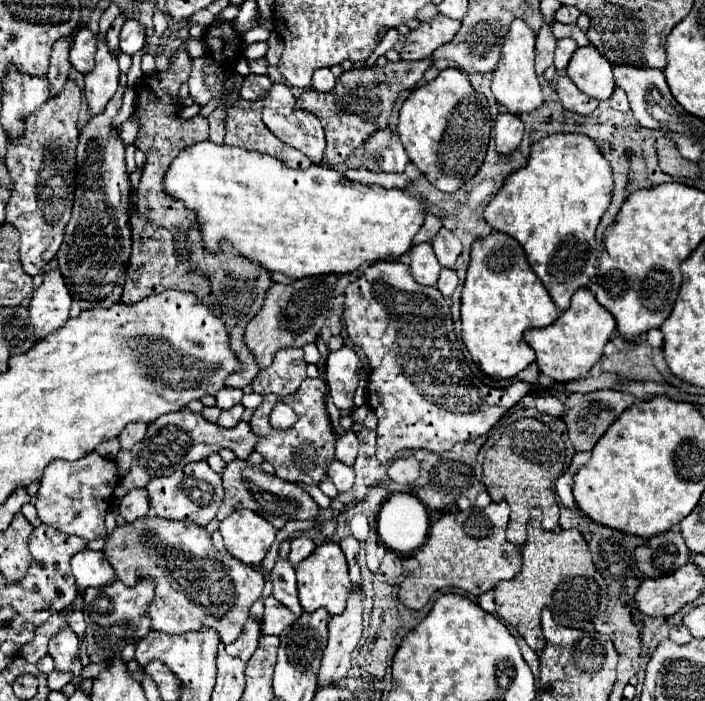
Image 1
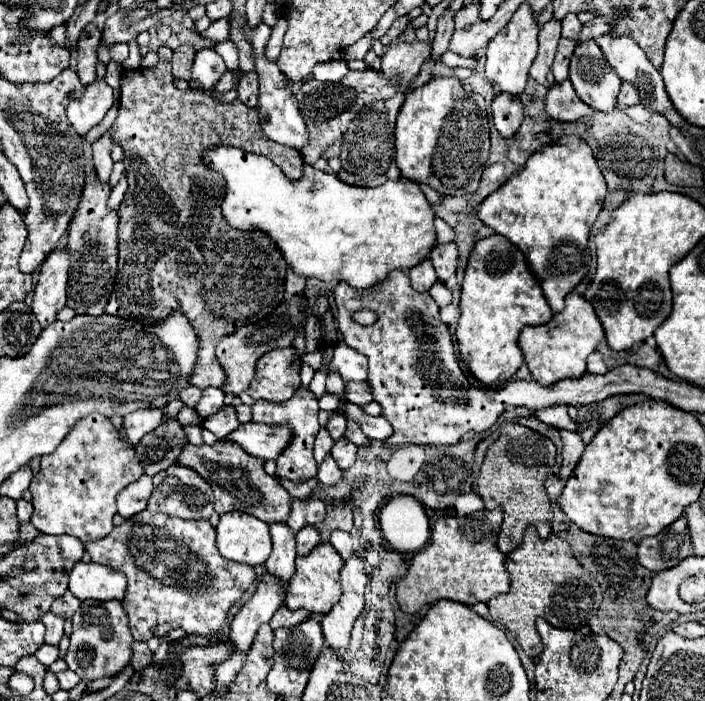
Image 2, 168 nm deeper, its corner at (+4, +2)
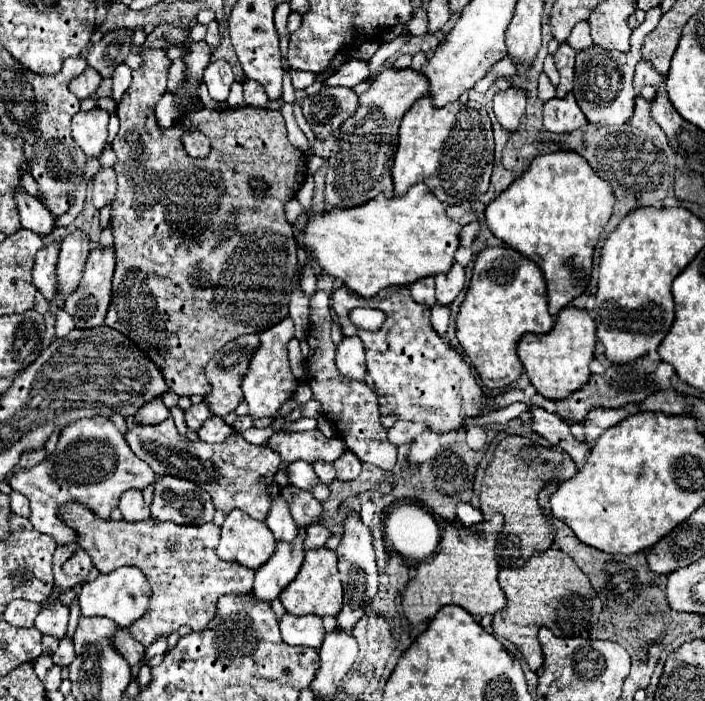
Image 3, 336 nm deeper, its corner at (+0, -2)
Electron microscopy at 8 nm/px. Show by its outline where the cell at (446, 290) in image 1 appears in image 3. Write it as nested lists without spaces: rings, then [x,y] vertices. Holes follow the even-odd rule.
[[[435,304],[435,306],[431,308],[431,326],[433,326],[433,330],[435,330],[441,338],[445,338],[445,334],[447,334],[449,314],[451,314],[451,310],[449,310],[449,308],[441,308],[439,304]]]

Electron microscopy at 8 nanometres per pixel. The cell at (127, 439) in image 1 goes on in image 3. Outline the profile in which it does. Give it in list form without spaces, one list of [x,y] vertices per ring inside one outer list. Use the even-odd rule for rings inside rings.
[[[151,400],[149,404],[143,404],[137,414],[135,414],[135,422],[137,424],[159,424],[163,420],[169,418],[169,410],[167,406],[159,400]]]

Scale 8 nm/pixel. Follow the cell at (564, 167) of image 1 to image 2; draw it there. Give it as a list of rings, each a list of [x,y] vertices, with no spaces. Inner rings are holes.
[[[569,136],[567,142],[553,142],[533,152],[519,174],[511,176],[499,190],[489,194],[481,202],[477,214],[483,224],[493,228],[495,234],[509,238],[517,248],[521,248],[533,274],[541,282],[541,288],[545,292],[545,298],[551,310],[561,312],[561,308],[565,306],[565,296],[589,272],[589,262],[591,262],[591,254],[587,246],[589,232],[591,232],[593,222],[597,220],[597,214],[603,208],[605,196],[607,196],[607,184],[601,176],[601,170],[597,166],[597,160],[589,144],[583,142],[581,138]]]

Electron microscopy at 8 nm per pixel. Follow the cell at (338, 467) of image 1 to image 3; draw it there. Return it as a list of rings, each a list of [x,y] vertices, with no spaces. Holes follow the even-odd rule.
[[[315,462],[313,464],[313,468],[315,468],[315,474],[319,476],[319,480],[323,482],[323,484],[331,484],[333,480],[335,480],[335,468],[333,468],[333,464],[329,464],[329,462]]]

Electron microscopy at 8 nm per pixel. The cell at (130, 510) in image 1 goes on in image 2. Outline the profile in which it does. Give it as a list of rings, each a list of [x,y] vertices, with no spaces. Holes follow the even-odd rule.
[[[141,476],[137,482],[125,486],[117,494],[117,512],[123,518],[131,518],[147,508],[149,496],[151,496],[151,478]]]

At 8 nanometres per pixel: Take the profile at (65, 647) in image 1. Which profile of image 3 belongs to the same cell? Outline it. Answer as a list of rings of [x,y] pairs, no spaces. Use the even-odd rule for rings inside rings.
[[[51,602],[51,604],[45,604],[43,610],[39,612],[35,620],[35,628],[41,630],[43,634],[61,638],[67,632],[67,622],[69,622],[69,608],[61,602]]]

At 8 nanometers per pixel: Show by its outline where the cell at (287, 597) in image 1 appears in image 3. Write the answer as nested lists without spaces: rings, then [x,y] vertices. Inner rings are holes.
[[[271,482],[267,492],[269,492],[269,498],[271,498],[271,508],[269,508],[265,524],[275,534],[277,540],[293,542],[297,532],[299,532],[299,528],[297,528],[297,524],[291,518],[291,512],[289,512],[289,506],[287,506],[285,498],[281,496],[281,488],[277,486],[277,482]]]

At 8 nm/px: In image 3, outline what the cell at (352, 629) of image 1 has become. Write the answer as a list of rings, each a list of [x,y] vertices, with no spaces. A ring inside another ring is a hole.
[[[349,512],[343,520],[343,538],[335,550],[339,560],[339,574],[343,582],[343,608],[337,614],[337,628],[349,632],[357,620],[367,612],[371,598],[377,594],[377,566],[375,566],[375,552],[373,552],[373,534],[369,526],[361,522],[355,512]]]

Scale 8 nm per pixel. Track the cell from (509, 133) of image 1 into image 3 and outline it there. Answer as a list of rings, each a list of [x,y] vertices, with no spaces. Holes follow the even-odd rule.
[[[511,86],[505,92],[499,92],[493,98],[493,112],[505,130],[513,132],[519,126],[519,120],[525,114],[525,102],[525,90],[515,86]]]

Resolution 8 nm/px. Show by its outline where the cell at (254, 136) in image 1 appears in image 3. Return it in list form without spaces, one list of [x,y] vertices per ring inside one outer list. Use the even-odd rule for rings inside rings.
[[[145,50],[141,52],[143,64],[133,70],[133,82],[129,86],[129,90],[125,92],[119,108],[117,108],[117,116],[121,122],[119,134],[113,140],[113,150],[117,154],[117,164],[113,166],[115,174],[117,174],[117,196],[113,200],[111,206],[111,228],[113,228],[113,238],[115,238],[115,276],[113,276],[113,300],[107,312],[107,320],[105,324],[115,328],[117,332],[125,334],[141,352],[145,352],[145,356],[149,360],[155,362],[155,366],[161,370],[165,382],[169,384],[169,388],[179,394],[179,396],[193,396],[193,394],[209,394],[209,382],[205,380],[205,364],[213,358],[215,352],[219,352],[227,342],[243,336],[243,334],[257,334],[265,328],[271,328],[273,324],[279,324],[287,314],[287,304],[291,298],[291,280],[293,280],[293,268],[297,264],[297,248],[295,248],[295,240],[293,240],[293,228],[291,224],[285,220],[285,204],[295,198],[297,190],[301,188],[301,182],[307,174],[307,166],[305,166],[305,156],[301,150],[297,150],[289,140],[287,140],[287,130],[285,130],[285,120],[281,116],[281,112],[273,112],[267,108],[255,108],[255,106],[243,106],[243,108],[227,108],[227,110],[207,110],[201,108],[199,112],[191,112],[189,122],[195,124],[197,128],[201,128],[209,138],[211,138],[211,154],[203,160],[191,158],[183,152],[181,148],[181,132],[183,132],[183,124],[175,124],[169,128],[169,132],[159,132],[155,126],[155,118],[153,118],[153,106],[159,102],[159,98],[167,92],[167,70],[171,66],[171,60],[165,56],[163,50]],[[273,118],[279,118],[279,132],[277,132],[277,124]],[[141,138],[141,140],[139,140]],[[145,138],[145,140],[143,140]],[[251,180],[265,180],[269,192],[263,194],[263,200],[257,200],[253,196],[253,188],[251,188]],[[235,256],[239,256],[239,266],[231,266]]]

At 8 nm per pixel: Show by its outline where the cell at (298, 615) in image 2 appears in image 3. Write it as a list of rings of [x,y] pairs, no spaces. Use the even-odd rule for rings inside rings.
[[[285,614],[281,618],[281,636],[291,646],[309,646],[319,648],[321,640],[325,638],[323,620],[315,614],[309,616],[291,616]]]

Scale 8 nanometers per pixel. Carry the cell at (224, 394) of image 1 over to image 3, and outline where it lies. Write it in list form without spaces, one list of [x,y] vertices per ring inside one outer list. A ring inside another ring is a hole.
[[[201,402],[201,404],[191,406],[189,410],[185,410],[185,424],[187,424],[187,428],[197,430],[197,428],[201,428],[201,424],[203,424],[209,416],[213,416],[213,414],[209,412],[209,408],[205,408],[205,402]]]

